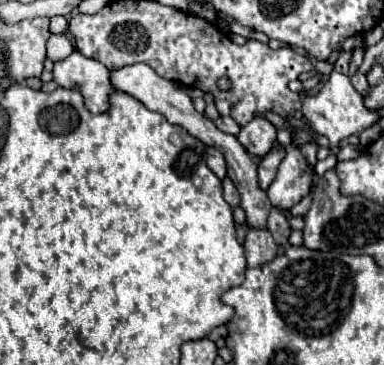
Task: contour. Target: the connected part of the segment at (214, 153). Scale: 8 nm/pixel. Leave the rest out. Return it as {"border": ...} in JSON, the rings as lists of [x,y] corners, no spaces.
{"border":[[[206,148],[206,164],[208,164],[208,168],[210,168],[218,178],[224,178],[224,176],[226,176],[224,156],[222,156],[222,152],[218,152],[216,148]]]}

